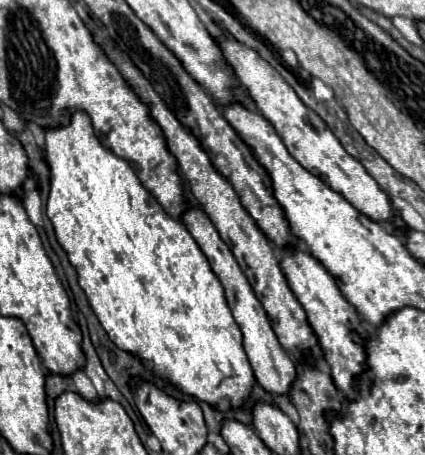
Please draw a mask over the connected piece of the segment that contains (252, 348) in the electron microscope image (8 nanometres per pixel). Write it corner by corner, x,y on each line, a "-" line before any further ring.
192,207
190,211
186,211
182,215
182,223
186,225
186,229
190,231
190,235
196,239
196,243
200,245
202,253
208,257
210,265
212,265
212,271
216,273
216,277
220,279
220,283
224,285
224,291
226,291
226,299
228,299
228,305
232,309
232,315
236,319
236,323
240,325
242,329
242,335
244,335
244,349
246,349
246,355
250,359
250,365
254,369
254,375
256,375
256,381
268,391
268,393
274,393
274,395
288,395
288,389
292,387
292,381
296,381
296,361
288,355
288,351
282,349
282,345
278,343
272,327
270,327
270,321
268,321
268,315
262,307
262,303
258,301
258,297
254,295
246,275
242,273
242,269
238,267
232,251
228,249
228,245
220,239
216,227
210,223
210,219
206,217
206,213
200,209
200,207

